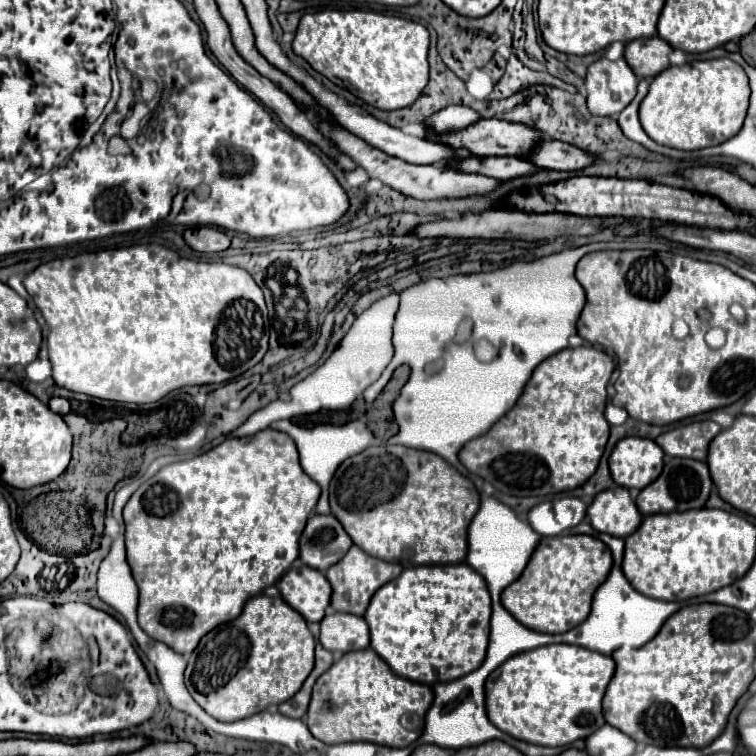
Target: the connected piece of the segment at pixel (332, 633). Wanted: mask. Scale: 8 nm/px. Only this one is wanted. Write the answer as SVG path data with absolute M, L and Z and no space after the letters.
M329 613L321 621L319 641L329 651L355 651L369 645L369 627L363 617L351 613Z

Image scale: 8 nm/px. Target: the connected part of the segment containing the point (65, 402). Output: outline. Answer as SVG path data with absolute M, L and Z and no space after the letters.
M53 397L53 399L49 401L49 407L51 407L55 413L59 413L59 415L67 415L67 413L71 411L71 403L69 403L69 399L65 399L65 397Z

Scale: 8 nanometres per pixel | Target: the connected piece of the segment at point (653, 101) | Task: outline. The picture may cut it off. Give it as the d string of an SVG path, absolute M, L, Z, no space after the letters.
M731 59L693 61L681 67L667 67L653 79L653 83L649 85L649 93L641 101L639 117L643 129L647 131L647 135L653 137L653 141L673 149L693 151L693 149L713 147L731 139L743 127L747 107L749 107L749 95L751 91L749 91L749 81L745 71Z

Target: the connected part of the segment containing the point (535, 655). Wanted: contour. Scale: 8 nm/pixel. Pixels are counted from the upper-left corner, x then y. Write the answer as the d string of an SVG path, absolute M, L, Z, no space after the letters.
M545 645L539 649L531 649L527 653L519 653L499 665L485 681L485 705L487 717L491 723L505 731L511 737L517 737L527 743L547 745L547 747L563 747L577 739L585 739L601 725L605 725L601 713L601 699L605 687L613 675L615 663L609 655L579 647L579 645Z

